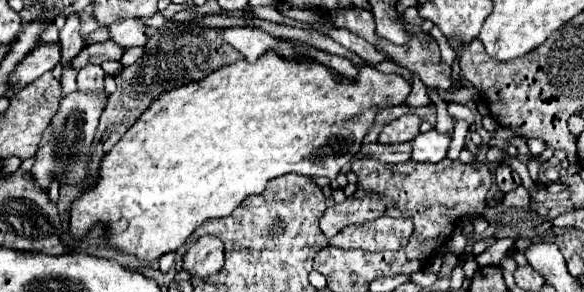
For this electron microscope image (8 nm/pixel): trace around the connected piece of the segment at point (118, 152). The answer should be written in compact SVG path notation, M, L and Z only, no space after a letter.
M267 50L265 54L259 56L257 62L239 60L235 64L225 64L201 80L195 80L195 82L189 82L189 84L183 84L179 88L163 92L157 100L151 102L151 106L147 106L147 110L135 120L135 124L121 136L121 140L113 146L113 150L109 154L105 154L105 158L101 162L99 182L87 194L83 194L79 200L73 202L73 206L71 206L71 234L79 238L95 222L101 222L107 228L105 242L109 246L151 262L151 260L157 260L165 252L173 252L173 250L181 248L185 244L185 240L193 234L193 230L199 224L203 224L207 218L229 216L233 212L233 208L237 208L237 204L243 202L245 196L263 192L265 184L275 176L295 172L295 174L305 174L305 176L327 176L327 178L335 180L335 176L343 170L343 166L349 164L349 160L361 150L361 142L367 136L369 128L373 126L379 110L403 104L407 94L411 92L411 84L407 84L399 74L383 74L373 66L357 66L357 70L359 70L357 78L349 80L341 74L331 72L327 66L315 62L313 58L287 60L281 54Z

